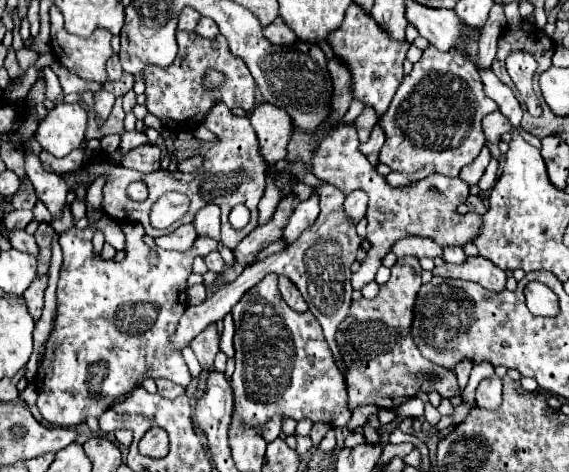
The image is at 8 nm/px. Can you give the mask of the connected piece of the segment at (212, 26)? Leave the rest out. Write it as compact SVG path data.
M202 17L200 21L198 21L198 27L196 27L196 33L200 35L200 37L206 37L206 39L214 39L220 31L218 31L218 25L210 19L210 17Z

